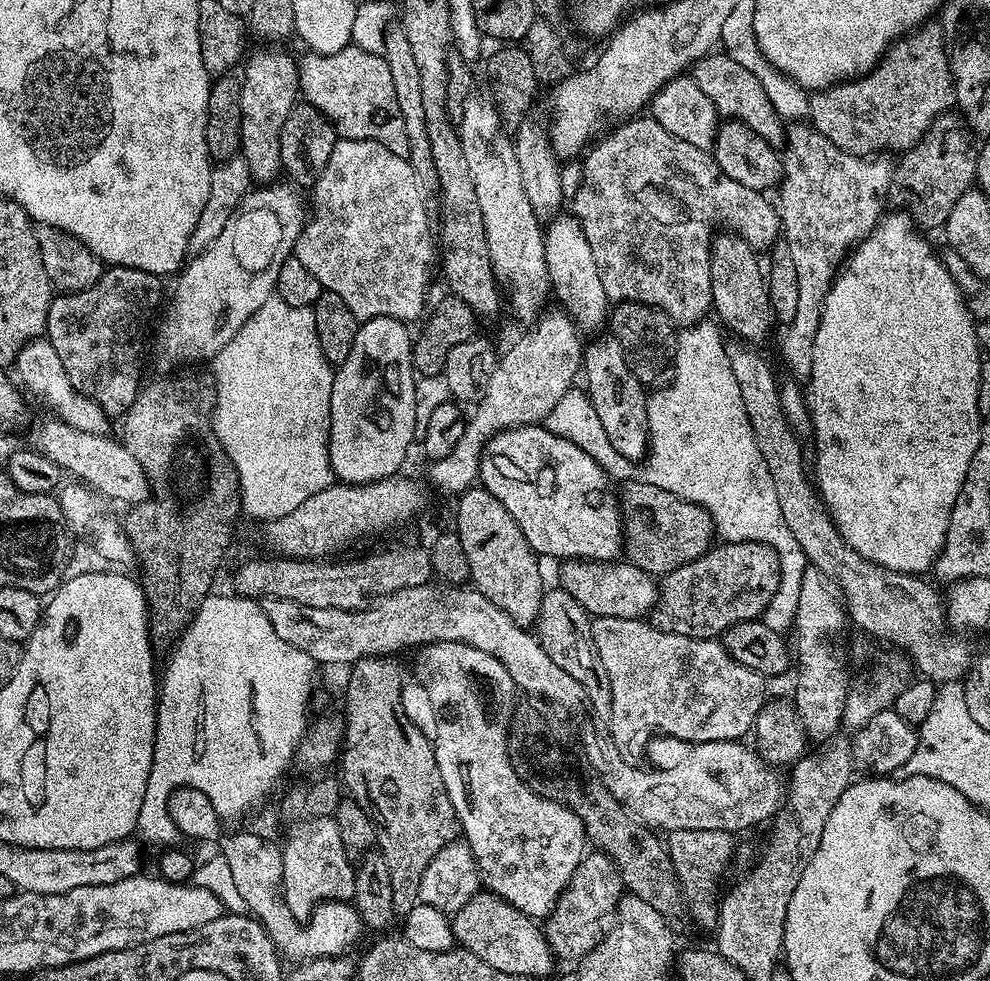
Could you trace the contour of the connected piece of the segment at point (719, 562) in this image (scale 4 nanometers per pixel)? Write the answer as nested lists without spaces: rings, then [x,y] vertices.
[[[753,540],[717,543],[704,555],[670,570],[659,581],[656,607],[650,613],[651,623],[664,632],[682,634],[686,638],[710,640],[721,637],[734,622],[758,620],[764,615],[764,608],[774,598],[780,585],[780,559],[769,544],[759,544]]]

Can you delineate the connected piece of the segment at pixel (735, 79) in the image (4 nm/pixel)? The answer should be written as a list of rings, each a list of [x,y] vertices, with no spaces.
[[[716,50],[702,57],[695,64],[694,78],[698,82],[698,86],[702,86],[702,90],[706,90],[706,96],[714,102],[721,117],[742,121],[746,126],[750,126],[750,130],[754,130],[759,136],[766,138],[766,142],[770,145],[779,145],[785,139],[785,121],[776,113],[770,98],[766,98],[766,94],[762,90],[762,82],[758,82],[758,78],[754,78],[754,74],[750,74],[750,70],[746,70],[746,66],[734,62],[734,58],[730,58],[723,51]]]

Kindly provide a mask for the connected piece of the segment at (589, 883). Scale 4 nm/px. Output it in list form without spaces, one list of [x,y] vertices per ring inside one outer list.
[[[599,850],[589,851],[574,870],[570,882],[560,896],[560,901],[556,903],[556,909],[552,911],[551,916],[543,921],[544,936],[552,948],[553,957],[557,961],[573,960],[573,962],[579,962],[586,954],[590,954],[590,950],[597,948],[604,935],[614,927],[616,907],[619,906],[620,897],[625,895],[625,892],[624,880],[611,857]]]

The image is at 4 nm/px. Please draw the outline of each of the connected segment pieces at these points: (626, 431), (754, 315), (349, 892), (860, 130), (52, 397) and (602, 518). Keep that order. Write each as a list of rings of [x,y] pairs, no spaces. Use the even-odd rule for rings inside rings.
[[[600,335],[584,349],[582,380],[585,380],[583,383],[594,411],[606,429],[606,438],[610,438],[610,446],[614,446],[614,450],[618,450],[618,454],[625,456],[629,462],[640,462],[648,455],[649,393],[644,392],[645,385],[632,373],[630,366],[626,366],[622,346],[618,346],[612,335]]]
[[[721,231],[712,242],[712,308],[729,328],[737,332],[739,339],[760,346],[774,325],[772,303],[768,297],[765,269],[756,261],[757,249],[747,244],[734,232]]]
[[[323,816],[321,820],[315,822],[304,822],[288,836],[288,841],[282,844],[282,866],[284,867],[283,891],[291,894],[295,890],[296,884],[304,892],[309,892],[316,898],[324,900],[355,901],[356,899],[356,868],[350,859],[350,855],[343,845],[342,836],[335,819],[331,816]]]
[[[925,22],[900,37],[871,72],[813,91],[808,98],[808,117],[812,127],[830,138],[834,146],[855,156],[903,154],[922,139],[934,118],[949,111],[953,100],[950,49],[944,42],[944,29],[939,23]]]
[[[47,338],[29,340],[22,346],[22,350],[16,355],[14,372],[18,380],[20,375],[19,383],[25,389],[28,387],[46,407],[53,408],[56,411],[53,413],[64,423],[74,426],[80,432],[109,435],[110,417],[103,412],[95,400],[83,396],[70,382],[68,372],[62,366],[62,358],[58,358],[58,350],[54,350],[54,346]]]
[[[524,424],[521,428],[506,428],[497,432],[484,445],[480,456],[479,483],[510,510],[510,518],[518,522],[518,530],[530,542],[530,546],[541,557],[560,556],[561,561],[568,559],[606,560],[617,559],[624,552],[622,513],[617,493],[612,493],[613,481],[609,473],[586,454],[574,442],[558,438],[549,428],[540,424]]]

